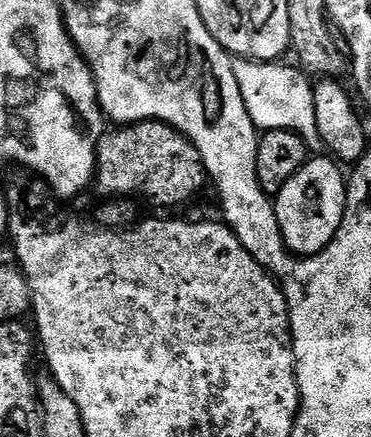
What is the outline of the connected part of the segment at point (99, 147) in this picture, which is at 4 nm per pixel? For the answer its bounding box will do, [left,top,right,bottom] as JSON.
[94,122,206,206]

